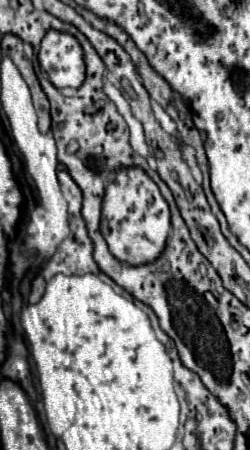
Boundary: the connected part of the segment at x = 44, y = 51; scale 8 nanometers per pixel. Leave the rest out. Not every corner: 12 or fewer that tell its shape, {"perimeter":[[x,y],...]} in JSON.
{"perimeter":[[48,31],[38,51],[54,87],[78,89],[86,77],[80,43]]}

